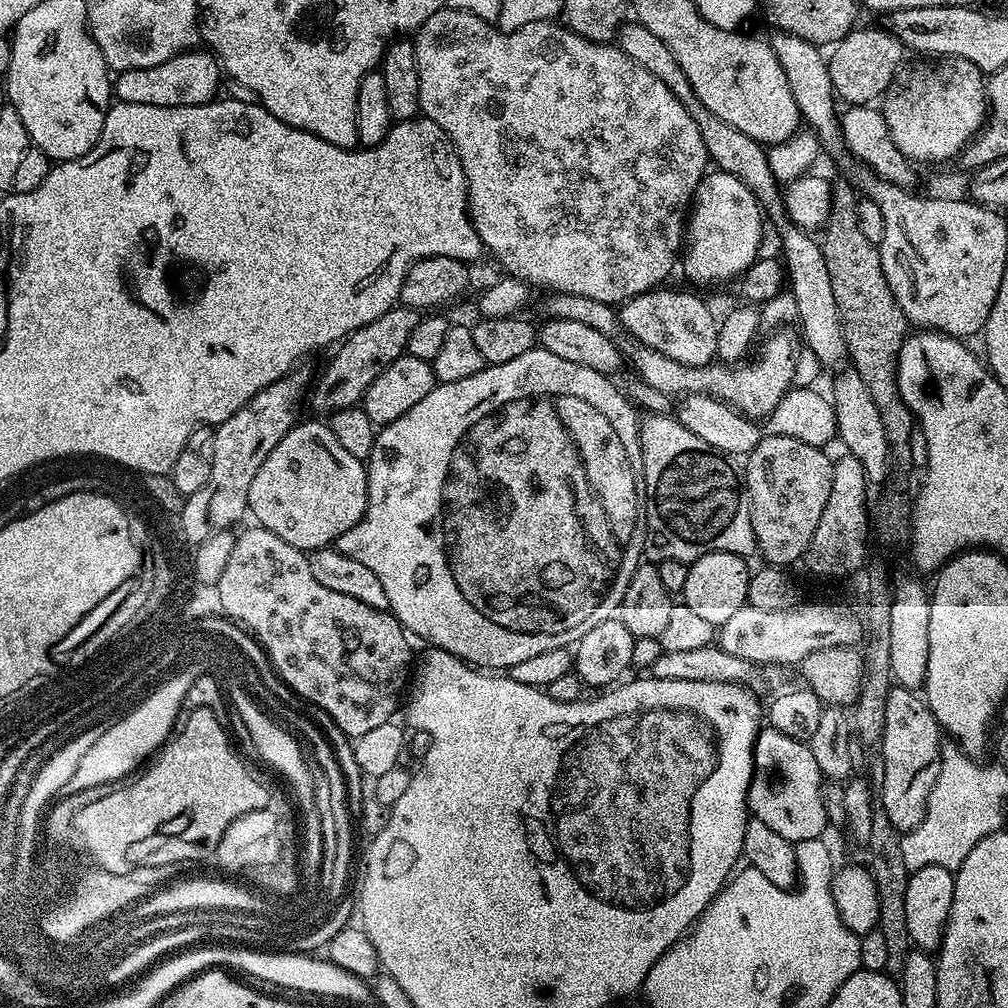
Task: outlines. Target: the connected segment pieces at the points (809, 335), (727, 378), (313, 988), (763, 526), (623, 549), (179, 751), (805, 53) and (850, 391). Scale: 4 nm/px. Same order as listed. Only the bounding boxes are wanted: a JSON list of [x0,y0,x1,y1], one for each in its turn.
[[618,18,846,365],[626,330,798,418],[208,946,374,1004],[742,435,833,566],[334,347,646,670],[80,708,266,874],[770,30,845,156],[831,370,890,486]]

